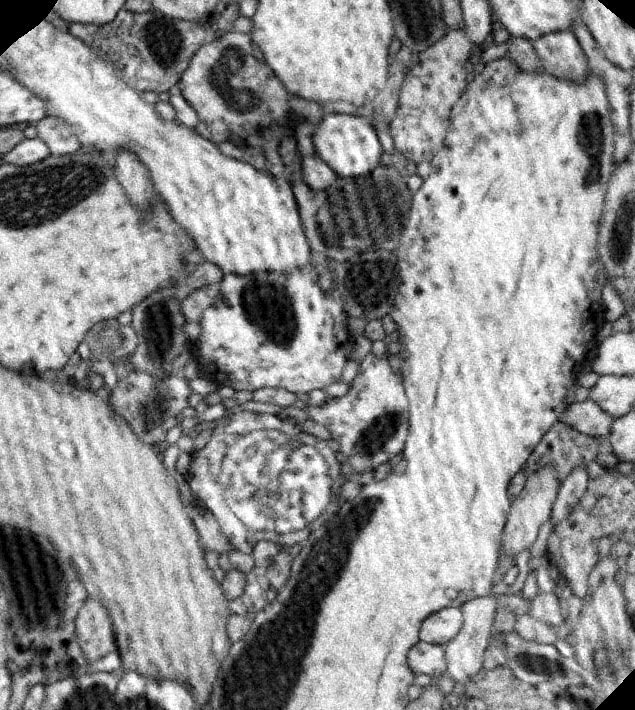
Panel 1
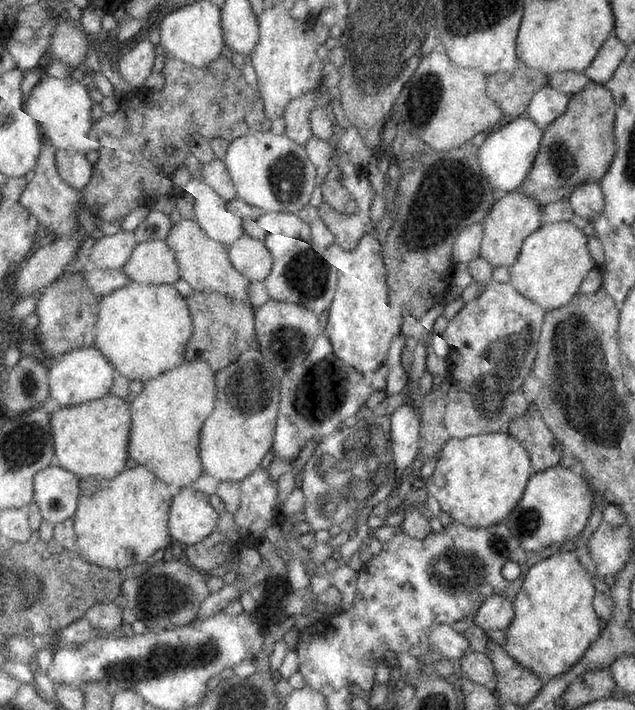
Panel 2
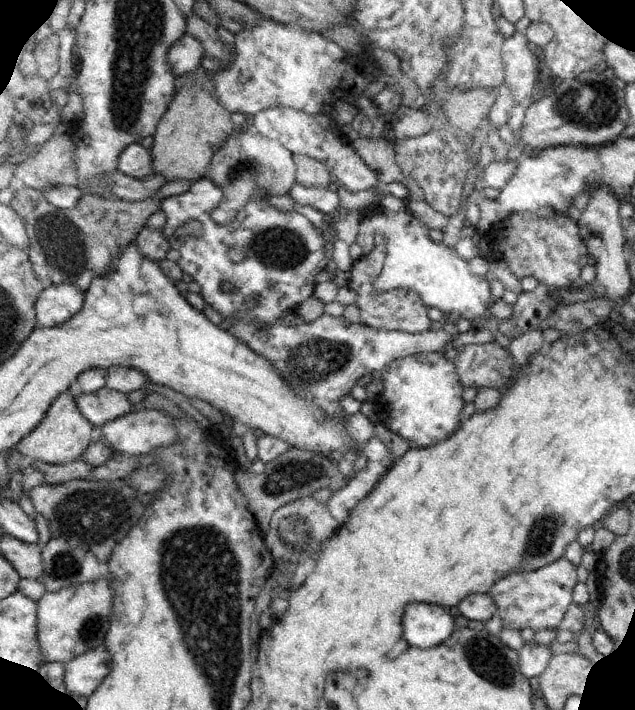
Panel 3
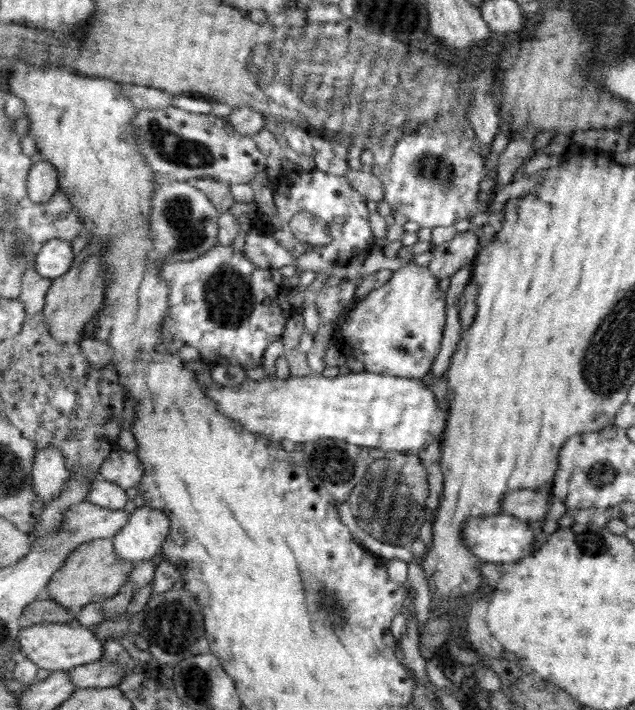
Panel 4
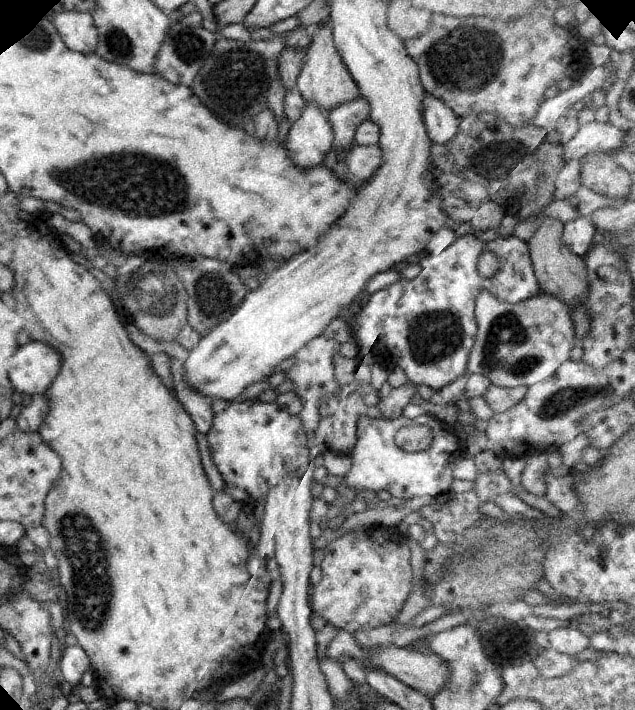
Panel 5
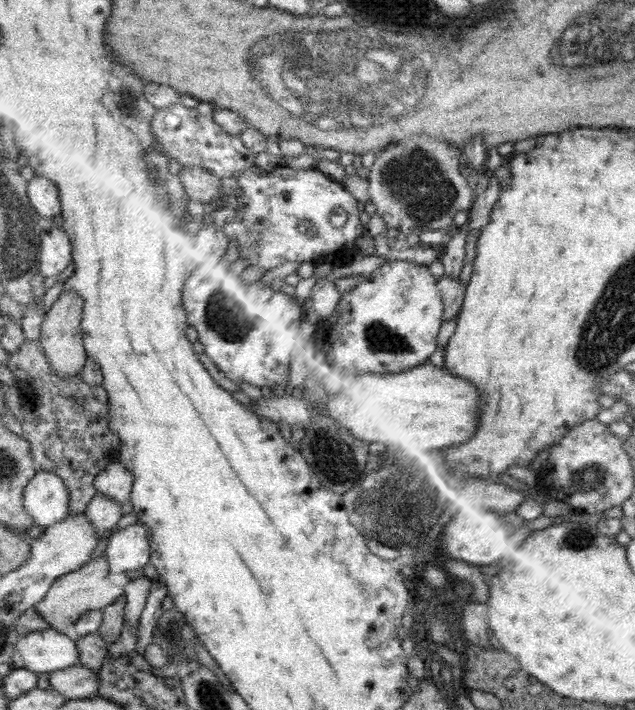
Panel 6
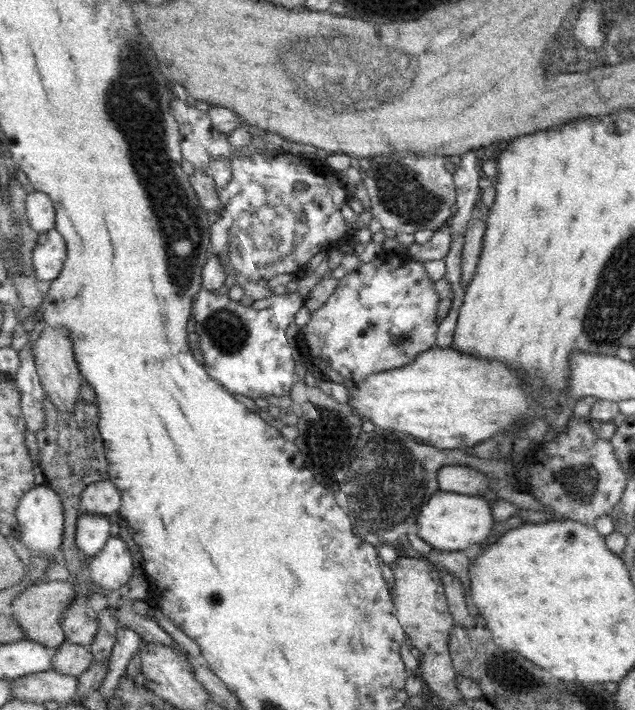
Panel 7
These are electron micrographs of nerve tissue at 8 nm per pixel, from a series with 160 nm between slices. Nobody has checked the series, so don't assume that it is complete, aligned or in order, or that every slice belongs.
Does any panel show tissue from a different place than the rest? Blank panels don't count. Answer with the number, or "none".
2

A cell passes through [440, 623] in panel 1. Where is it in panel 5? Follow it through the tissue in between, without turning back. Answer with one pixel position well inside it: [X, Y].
[578, 236]

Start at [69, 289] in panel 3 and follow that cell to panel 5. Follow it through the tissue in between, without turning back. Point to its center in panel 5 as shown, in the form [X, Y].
[440, 124]

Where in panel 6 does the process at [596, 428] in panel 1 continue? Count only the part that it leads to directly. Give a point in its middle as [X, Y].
[117, 482]

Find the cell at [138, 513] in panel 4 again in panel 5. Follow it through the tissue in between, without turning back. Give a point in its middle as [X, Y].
[308, 141]

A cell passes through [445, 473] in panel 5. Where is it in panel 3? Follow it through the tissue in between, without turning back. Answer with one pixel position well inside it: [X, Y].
[442, 278]

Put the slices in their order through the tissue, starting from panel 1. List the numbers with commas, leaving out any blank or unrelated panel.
1, 7, 6, 4, 5, 3

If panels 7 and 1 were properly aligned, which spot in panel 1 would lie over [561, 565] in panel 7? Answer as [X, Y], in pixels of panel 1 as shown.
[292, 26]

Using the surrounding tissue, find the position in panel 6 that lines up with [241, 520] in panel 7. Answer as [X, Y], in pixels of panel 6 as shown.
[242, 515]

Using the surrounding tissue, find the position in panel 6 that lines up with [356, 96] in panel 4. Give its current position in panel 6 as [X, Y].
[351, 92]

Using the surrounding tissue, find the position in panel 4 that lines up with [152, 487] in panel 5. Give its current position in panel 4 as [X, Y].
[516, 373]

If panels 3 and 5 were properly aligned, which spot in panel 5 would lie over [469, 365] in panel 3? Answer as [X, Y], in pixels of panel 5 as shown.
[251, 505]

